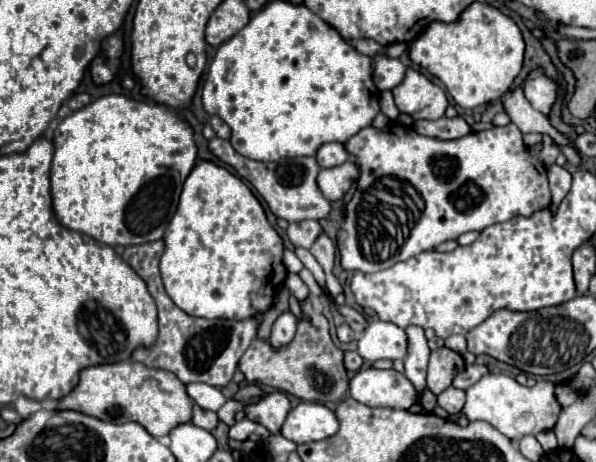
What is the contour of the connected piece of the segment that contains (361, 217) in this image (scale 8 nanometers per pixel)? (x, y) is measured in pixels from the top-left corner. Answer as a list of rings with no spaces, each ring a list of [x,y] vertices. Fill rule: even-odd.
[[[389,124],[385,128],[369,126],[353,136],[345,148],[361,170],[357,190],[345,208],[345,222],[337,232],[337,248],[345,270],[379,272],[441,242],[457,240],[465,232],[483,230],[513,216],[531,216],[551,204],[547,170],[525,148],[523,134],[515,124],[471,132],[457,140],[421,136],[405,124]]]

